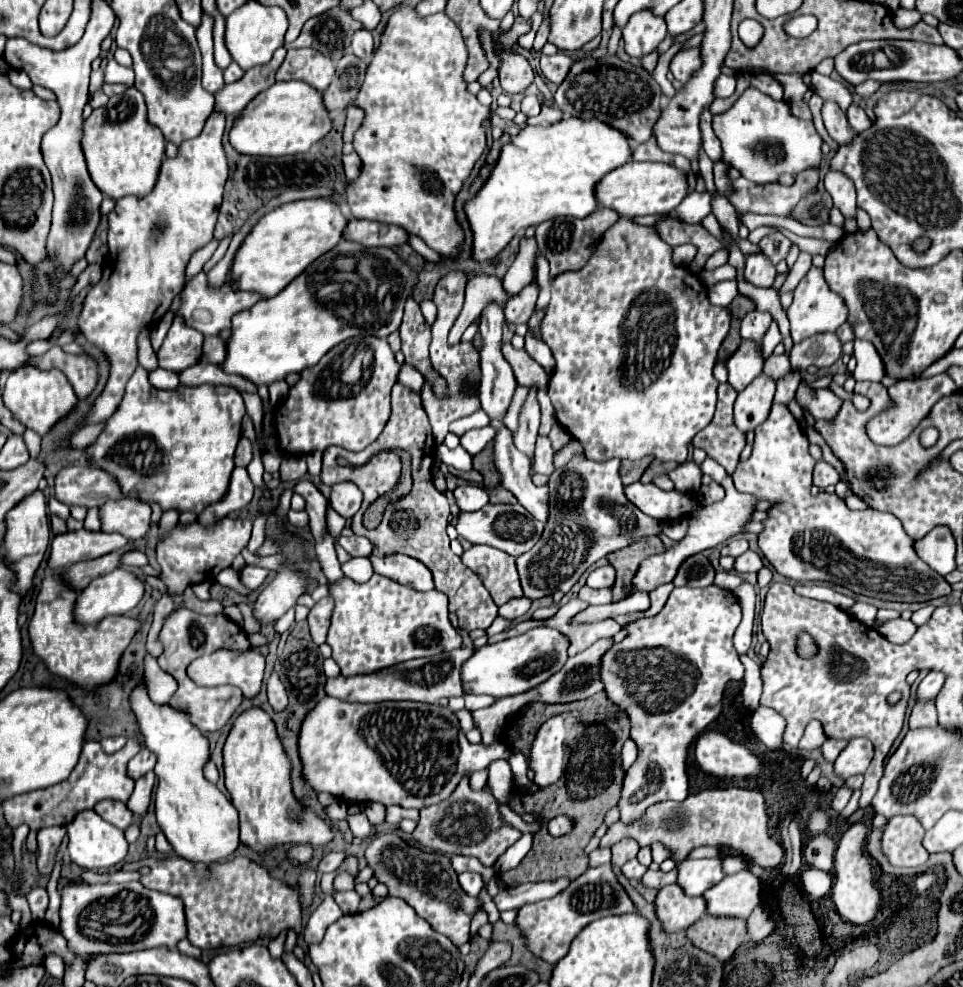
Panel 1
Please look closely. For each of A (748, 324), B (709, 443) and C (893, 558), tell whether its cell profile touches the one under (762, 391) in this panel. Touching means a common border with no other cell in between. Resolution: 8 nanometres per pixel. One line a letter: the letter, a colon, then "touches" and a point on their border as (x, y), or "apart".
A: apart
B: touches (733, 416)
C: touches (766, 418)

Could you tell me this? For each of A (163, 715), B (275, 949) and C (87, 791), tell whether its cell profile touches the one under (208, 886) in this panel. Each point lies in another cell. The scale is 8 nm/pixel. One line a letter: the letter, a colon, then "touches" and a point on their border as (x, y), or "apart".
A: touches (200, 862)
B: touches (278, 934)
C: apart

